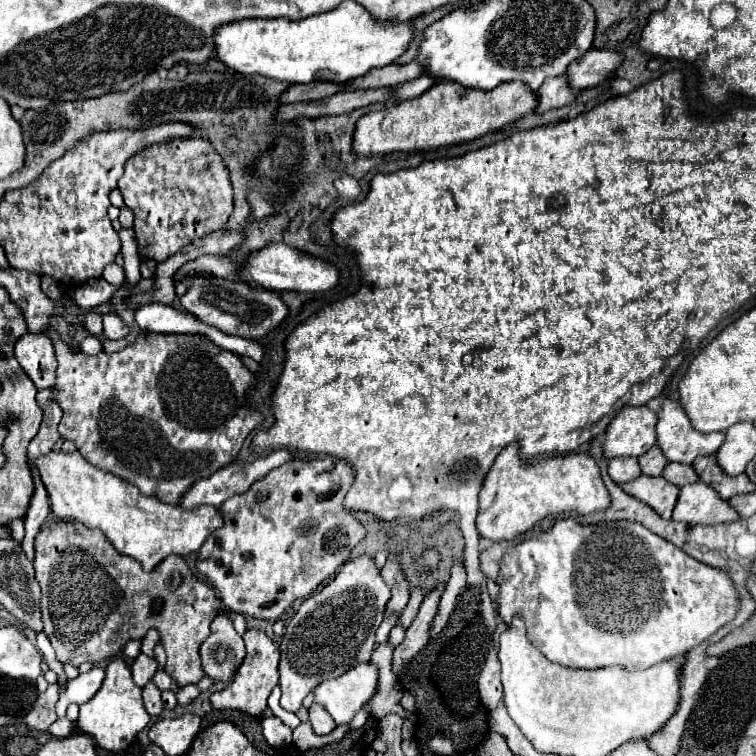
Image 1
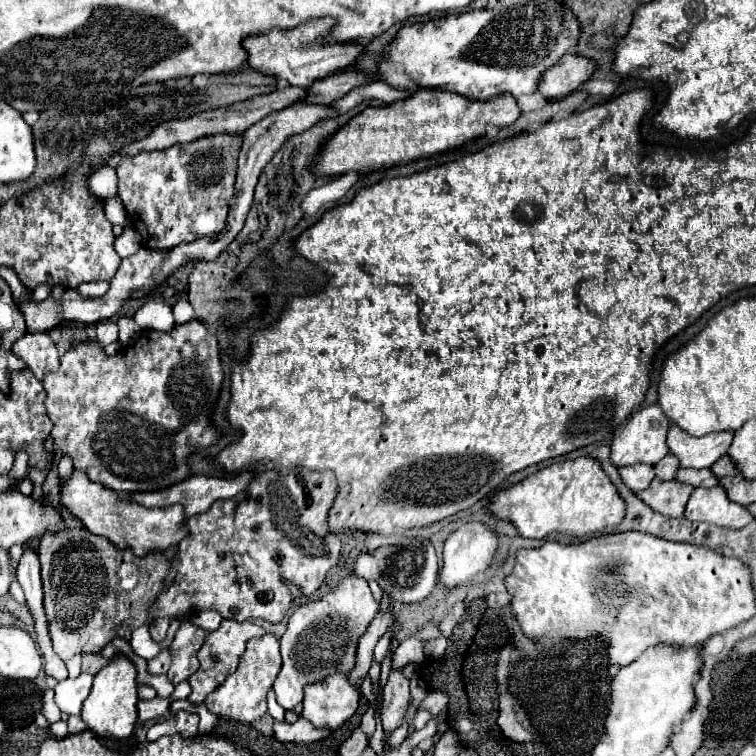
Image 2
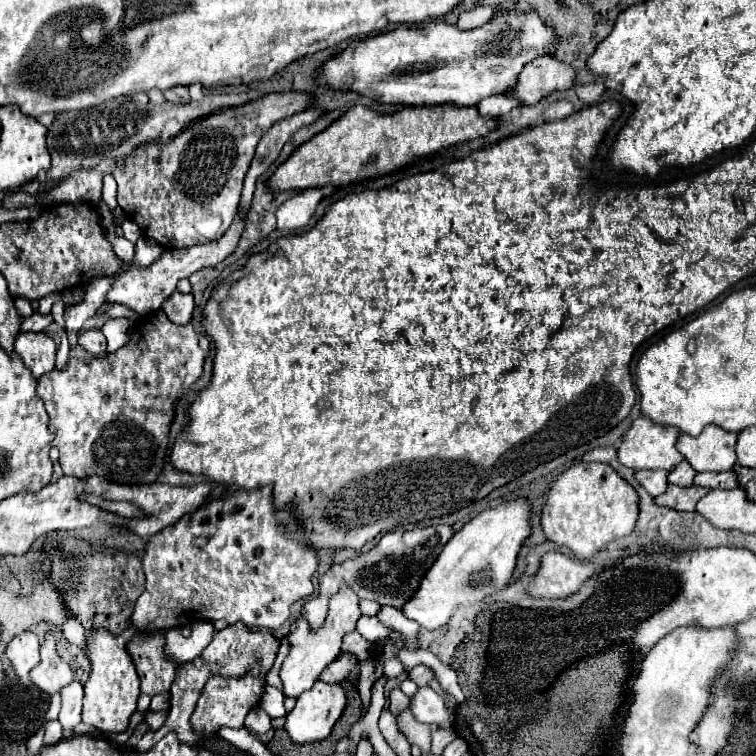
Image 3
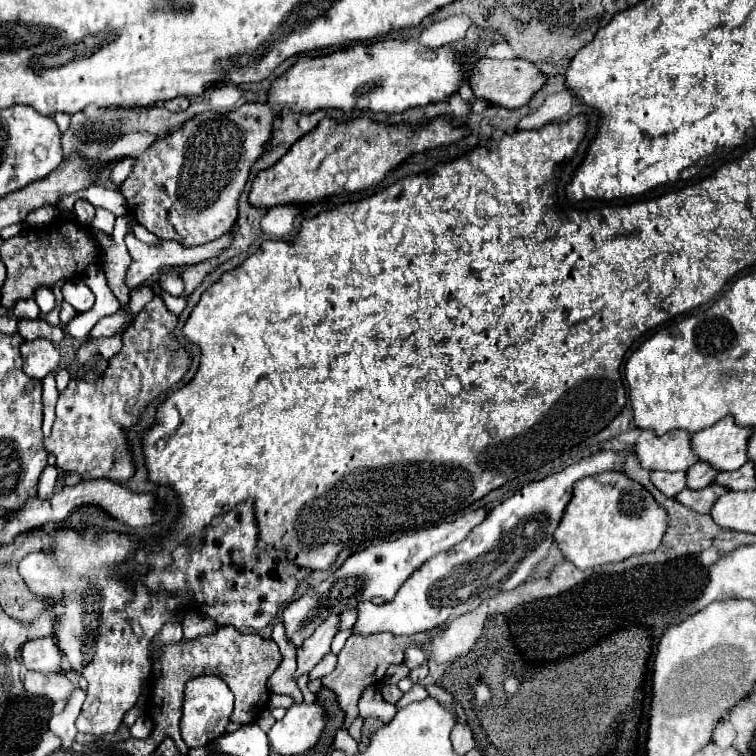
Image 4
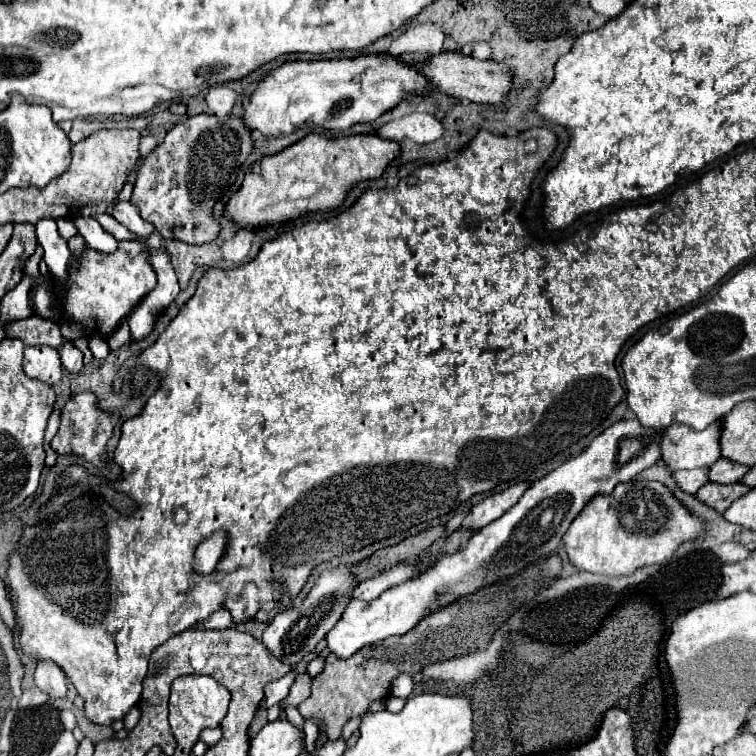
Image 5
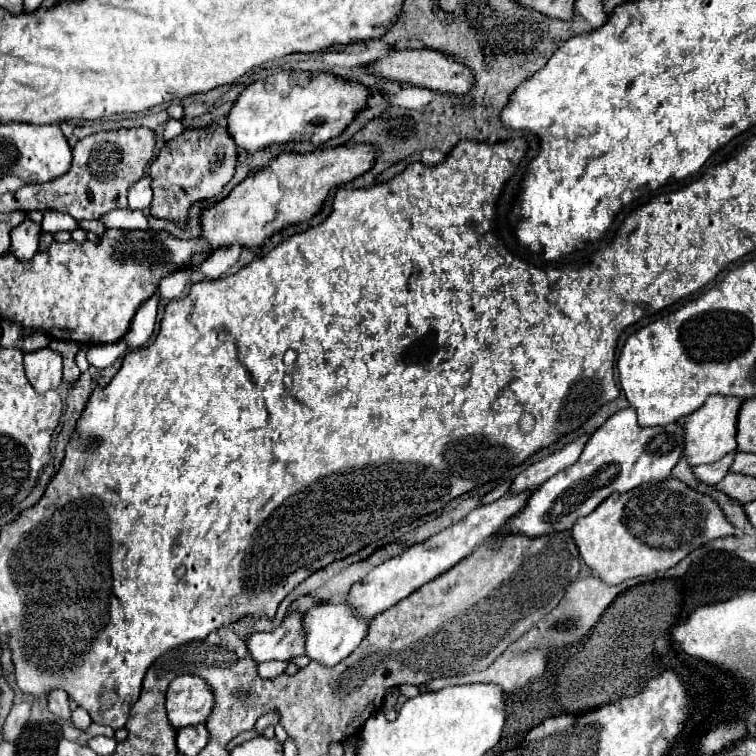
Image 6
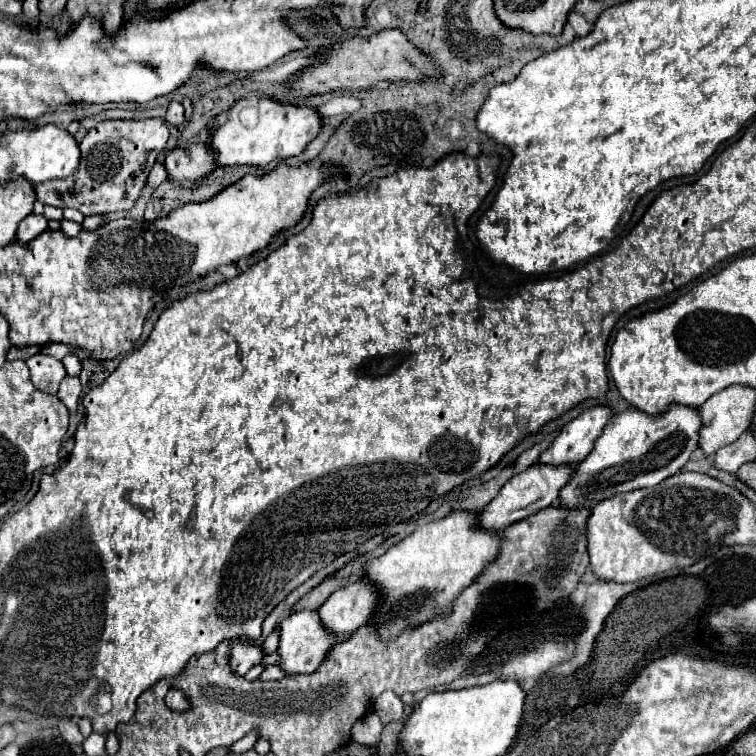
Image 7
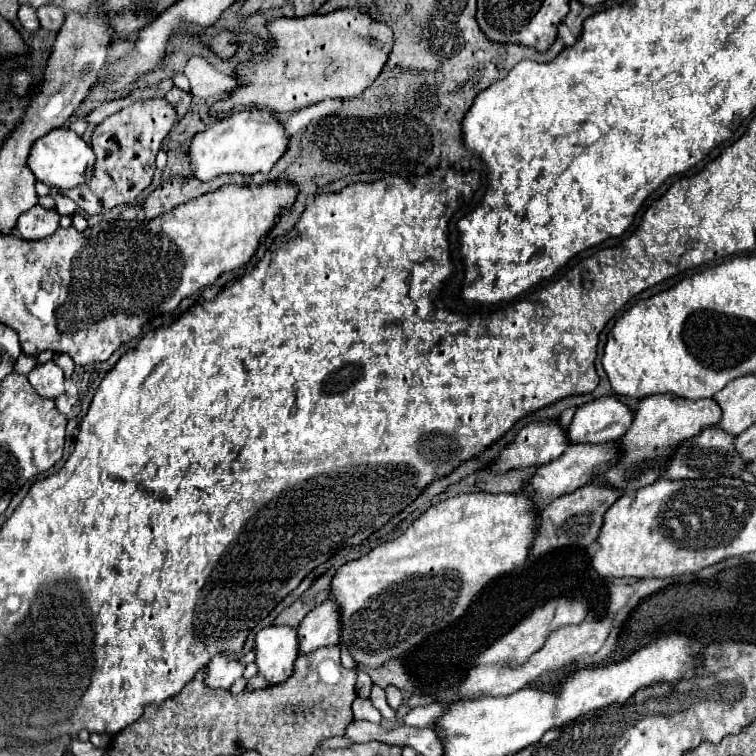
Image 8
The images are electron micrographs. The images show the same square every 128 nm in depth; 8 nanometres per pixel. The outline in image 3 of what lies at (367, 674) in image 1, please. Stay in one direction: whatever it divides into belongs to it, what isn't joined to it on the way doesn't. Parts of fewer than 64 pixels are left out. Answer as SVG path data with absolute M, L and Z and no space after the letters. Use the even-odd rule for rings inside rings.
M316 682L310 690L302 692L298 696L298 702L294 706L294 710L286 716L286 724L284 730L288 734L288 738L294 744L310 744L310 742L320 742L324 740L332 726L336 724L336 720L340 718L342 710L346 706L346 694L338 684L324 684L324 682Z

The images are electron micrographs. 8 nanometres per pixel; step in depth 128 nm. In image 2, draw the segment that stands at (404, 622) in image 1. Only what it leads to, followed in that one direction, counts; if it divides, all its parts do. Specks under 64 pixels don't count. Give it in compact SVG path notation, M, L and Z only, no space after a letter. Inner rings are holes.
M400 624L394 625L392 628L389 628L383 636L381 636L380 640L376 644L373 651L373 659L382 663L383 658L386 654L389 644L392 639L395 637L396 632L400 630Z

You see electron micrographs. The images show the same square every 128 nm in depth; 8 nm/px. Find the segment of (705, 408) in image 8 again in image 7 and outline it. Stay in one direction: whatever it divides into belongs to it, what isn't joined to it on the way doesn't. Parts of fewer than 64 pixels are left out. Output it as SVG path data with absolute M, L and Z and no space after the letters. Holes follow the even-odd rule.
M670 404L662 416L646 416L646 412L638 408L628 408L626 412L616 414L610 424L604 426L594 450L578 466L574 478L562 488L560 504L566 504L568 508L590 508L592 500L602 502L618 492L654 488L662 480L682 470L690 454L698 448L700 428L702 424L698 410L682 408L682 404Z

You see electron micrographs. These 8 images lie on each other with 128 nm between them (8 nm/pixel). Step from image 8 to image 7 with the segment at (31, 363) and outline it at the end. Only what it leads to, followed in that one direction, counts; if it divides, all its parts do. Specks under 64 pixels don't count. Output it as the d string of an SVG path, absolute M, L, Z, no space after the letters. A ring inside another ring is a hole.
M12 346L12 352L8 354L8 360L28 360L30 356L34 356L38 352L40 352L40 346L28 346L28 348Z

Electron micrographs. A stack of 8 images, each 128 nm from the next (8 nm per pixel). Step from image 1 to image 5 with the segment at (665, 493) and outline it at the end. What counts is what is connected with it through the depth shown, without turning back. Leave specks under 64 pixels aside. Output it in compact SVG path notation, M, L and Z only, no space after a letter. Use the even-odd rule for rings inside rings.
M708 482L698 490L698 500L706 502L708 506L712 506L718 512L724 512L734 500L738 500L738 496L744 496L750 488L742 482L736 484L714 484Z

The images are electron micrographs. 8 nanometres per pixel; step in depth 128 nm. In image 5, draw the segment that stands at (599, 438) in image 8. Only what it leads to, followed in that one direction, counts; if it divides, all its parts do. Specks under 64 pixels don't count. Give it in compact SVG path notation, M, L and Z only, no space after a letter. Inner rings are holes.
M522 480L498 494L492 494L488 496L486 500L482 500L480 504L476 504L472 508L472 512L468 514L468 518L462 522L462 526L468 526L468 528L482 528L490 522L494 522L496 518L500 518L508 508L512 508L518 498L522 496L522 492L526 492L526 488L532 484L532 480Z

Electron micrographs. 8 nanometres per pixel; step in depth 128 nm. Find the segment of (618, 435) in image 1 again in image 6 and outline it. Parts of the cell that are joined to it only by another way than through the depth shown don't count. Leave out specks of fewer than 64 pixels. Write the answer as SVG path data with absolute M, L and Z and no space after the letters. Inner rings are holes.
M710 396L698 412L692 412L684 418L684 438L686 438L686 450L684 456L692 466L696 464L710 464L720 460L724 454L732 452L736 448L734 444L734 432L738 422L738 408L744 400L734 400L734 396Z

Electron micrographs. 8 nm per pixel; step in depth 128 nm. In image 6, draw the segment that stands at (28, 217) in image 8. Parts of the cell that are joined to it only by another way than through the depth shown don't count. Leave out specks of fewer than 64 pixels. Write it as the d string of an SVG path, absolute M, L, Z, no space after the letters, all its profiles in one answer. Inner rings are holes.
M26 218L20 226L14 228L12 236L12 246L10 252L14 256L18 256L20 260L30 260L36 252L38 252L38 244L40 244L40 232L42 226L32 222L30 218Z

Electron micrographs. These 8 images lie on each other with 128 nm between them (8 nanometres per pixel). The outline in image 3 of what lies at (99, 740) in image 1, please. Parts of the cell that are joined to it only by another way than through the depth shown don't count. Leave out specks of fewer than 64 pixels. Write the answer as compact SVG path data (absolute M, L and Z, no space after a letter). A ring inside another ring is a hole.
M130 624L130 628L126 628L126 632L122 632L120 636L114 636L106 628L86 630L88 636L84 654L90 660L90 676L84 686L84 724L90 724L108 734L118 734L128 728L130 716L136 712L136 700L140 696L140 678L126 646L138 632L140 630L134 628L134 624Z

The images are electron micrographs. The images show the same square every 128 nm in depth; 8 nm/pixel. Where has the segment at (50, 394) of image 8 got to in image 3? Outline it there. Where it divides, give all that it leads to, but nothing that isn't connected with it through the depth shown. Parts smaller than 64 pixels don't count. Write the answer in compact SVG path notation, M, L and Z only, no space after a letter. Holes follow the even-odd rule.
M20 332L14 340L14 350L30 368L34 378L54 370L56 344L50 336L42 332Z

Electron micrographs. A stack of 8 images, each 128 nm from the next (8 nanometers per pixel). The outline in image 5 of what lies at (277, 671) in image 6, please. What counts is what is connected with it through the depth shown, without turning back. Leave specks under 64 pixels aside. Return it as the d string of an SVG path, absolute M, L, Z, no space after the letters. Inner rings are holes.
M308 674L296 676L287 697L279 703L280 710L286 712L286 706L298 706L300 702L304 702L310 696L310 684L312 684L312 678Z

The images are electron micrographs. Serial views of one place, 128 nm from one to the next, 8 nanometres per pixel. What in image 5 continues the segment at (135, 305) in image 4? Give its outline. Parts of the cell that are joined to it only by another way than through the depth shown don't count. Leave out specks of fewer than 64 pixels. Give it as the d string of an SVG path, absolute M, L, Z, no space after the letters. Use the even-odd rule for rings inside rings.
M126 318L122 320L122 324L120 324L120 328L108 338L107 342L110 350L116 350L116 348L120 348L122 344L126 344L130 340L130 330L128 330L128 324L126 324ZM64 340L62 346L58 346L58 354L62 360L62 366L70 374L78 374L82 368L82 352L72 344L72 340Z

